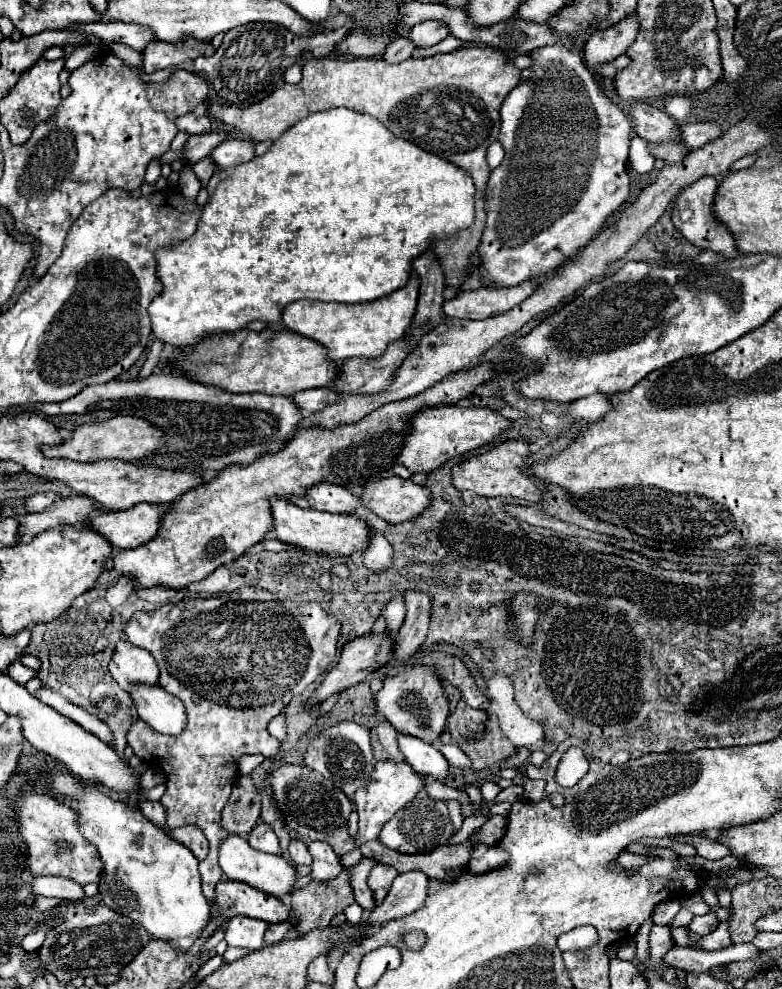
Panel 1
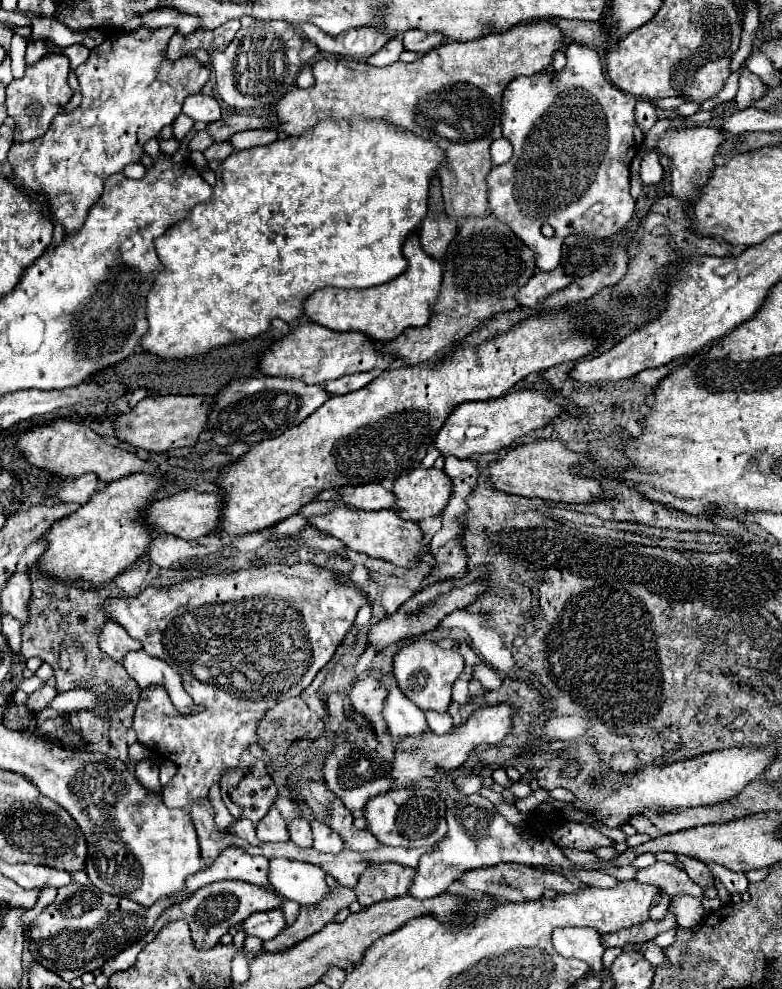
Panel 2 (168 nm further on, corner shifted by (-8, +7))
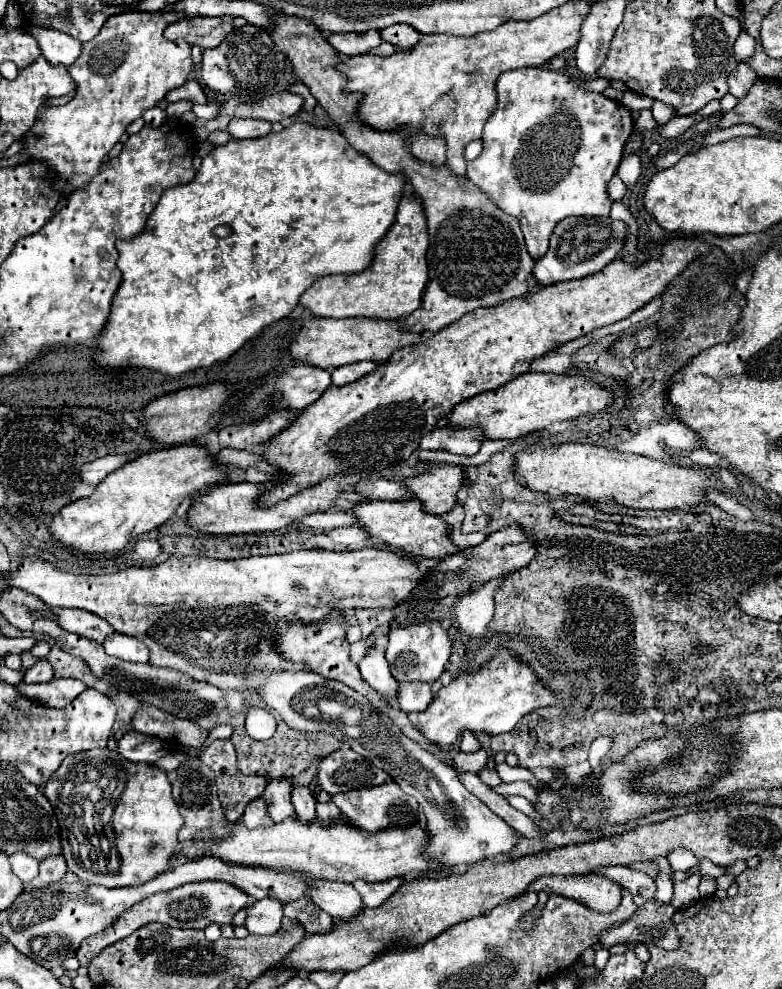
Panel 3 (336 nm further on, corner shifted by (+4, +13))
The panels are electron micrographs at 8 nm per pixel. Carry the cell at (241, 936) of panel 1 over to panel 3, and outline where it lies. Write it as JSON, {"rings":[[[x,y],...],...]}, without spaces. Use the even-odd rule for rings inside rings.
{"rings":[[[273,899],[255,901],[247,907],[247,921],[245,927],[253,935],[273,935],[281,927],[283,919],[283,903]]]}

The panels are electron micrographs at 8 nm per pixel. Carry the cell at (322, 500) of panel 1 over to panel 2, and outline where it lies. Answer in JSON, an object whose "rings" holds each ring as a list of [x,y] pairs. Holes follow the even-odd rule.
{"rings":[[[377,483],[369,485],[347,485],[337,489],[341,495],[341,501],[345,505],[351,505],[355,509],[363,511],[379,511],[379,509],[391,509],[395,505],[395,495],[391,491],[385,491]]]}

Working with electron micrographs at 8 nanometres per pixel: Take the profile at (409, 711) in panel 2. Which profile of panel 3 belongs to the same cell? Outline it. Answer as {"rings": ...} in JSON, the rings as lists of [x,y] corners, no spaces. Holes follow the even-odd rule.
{"rings":[[[369,647],[367,653],[359,659],[359,671],[363,679],[379,691],[389,703],[397,701],[397,681],[393,679],[389,671],[389,663],[385,659],[383,649],[379,647]]]}

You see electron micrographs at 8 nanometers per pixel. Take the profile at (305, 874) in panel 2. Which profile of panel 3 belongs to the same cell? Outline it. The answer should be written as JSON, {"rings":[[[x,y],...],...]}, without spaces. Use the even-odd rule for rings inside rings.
{"rings":[[[301,875],[303,881],[307,881],[311,887],[309,897],[315,905],[319,905],[325,913],[329,913],[337,921],[349,921],[359,911],[363,911],[363,901],[353,885],[345,883],[331,883],[331,881],[315,881],[307,875]]]}

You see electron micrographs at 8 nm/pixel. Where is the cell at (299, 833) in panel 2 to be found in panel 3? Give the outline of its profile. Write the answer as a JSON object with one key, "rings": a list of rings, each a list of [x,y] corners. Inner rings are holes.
{"rings":[[[267,779],[267,787],[265,793],[261,795],[267,805],[269,805],[269,815],[275,823],[287,819],[287,817],[295,817],[295,809],[291,803],[291,783],[289,779]]]}

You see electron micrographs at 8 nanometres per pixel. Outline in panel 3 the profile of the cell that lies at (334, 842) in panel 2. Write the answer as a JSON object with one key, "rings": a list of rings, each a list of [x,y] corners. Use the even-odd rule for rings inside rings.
{"rings":[[[293,785],[291,799],[293,799],[293,805],[297,809],[297,817],[301,821],[313,821],[317,817],[315,815],[315,797],[313,797],[313,793],[307,787]]]}

